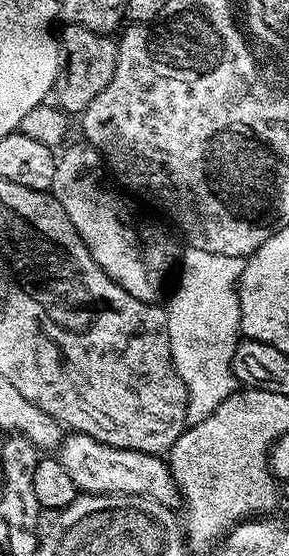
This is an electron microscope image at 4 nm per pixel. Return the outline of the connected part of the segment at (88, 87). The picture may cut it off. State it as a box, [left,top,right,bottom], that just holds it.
[54,24,118,115]

